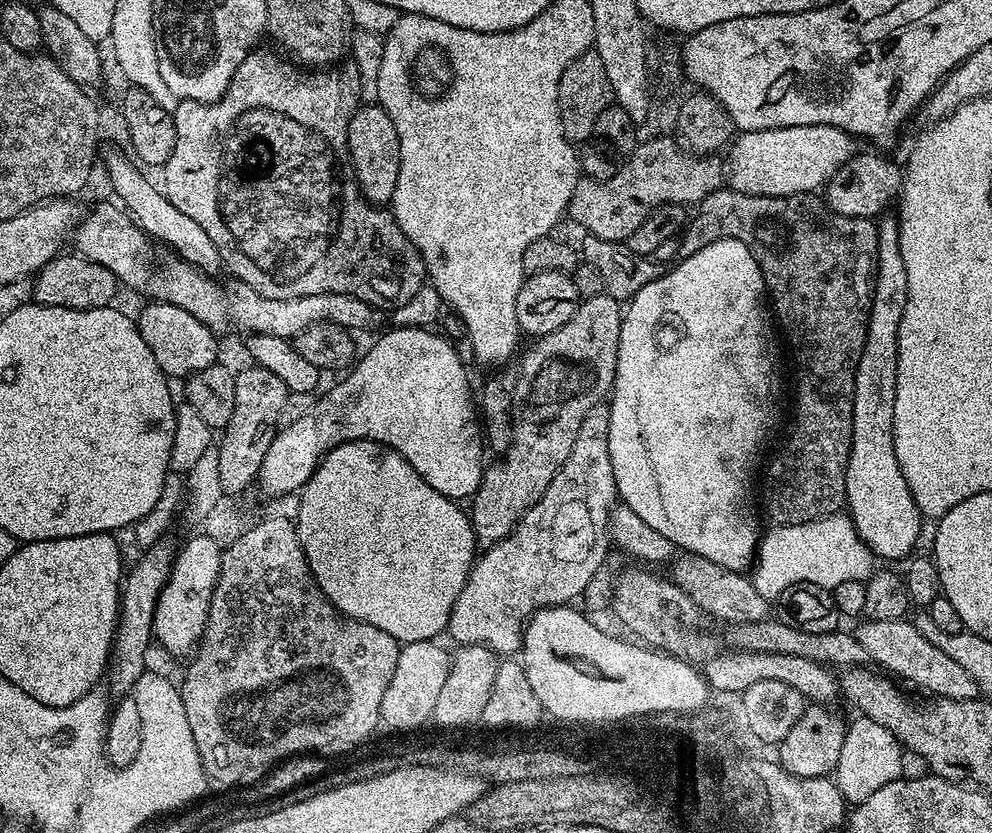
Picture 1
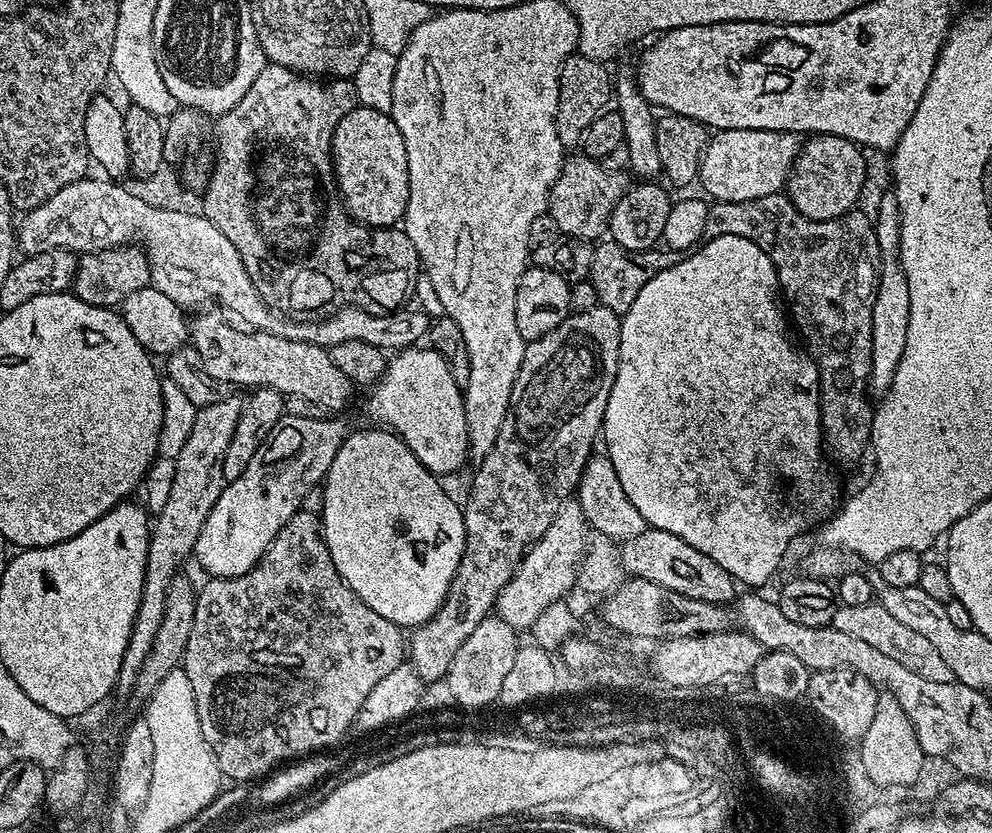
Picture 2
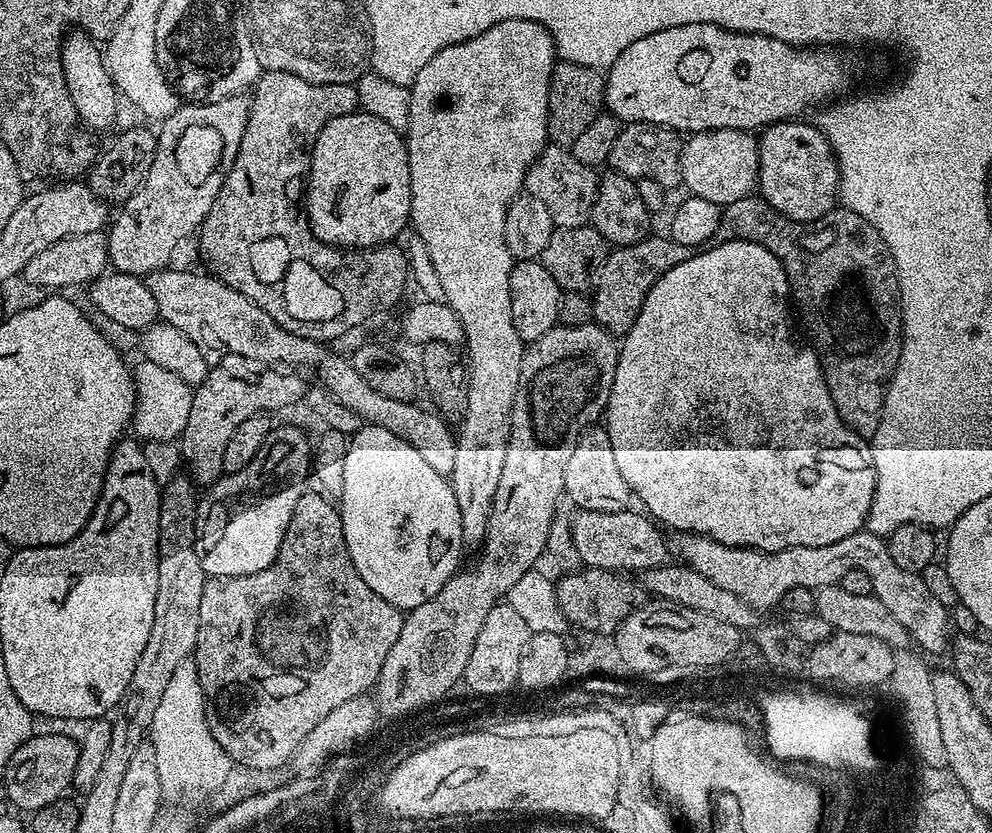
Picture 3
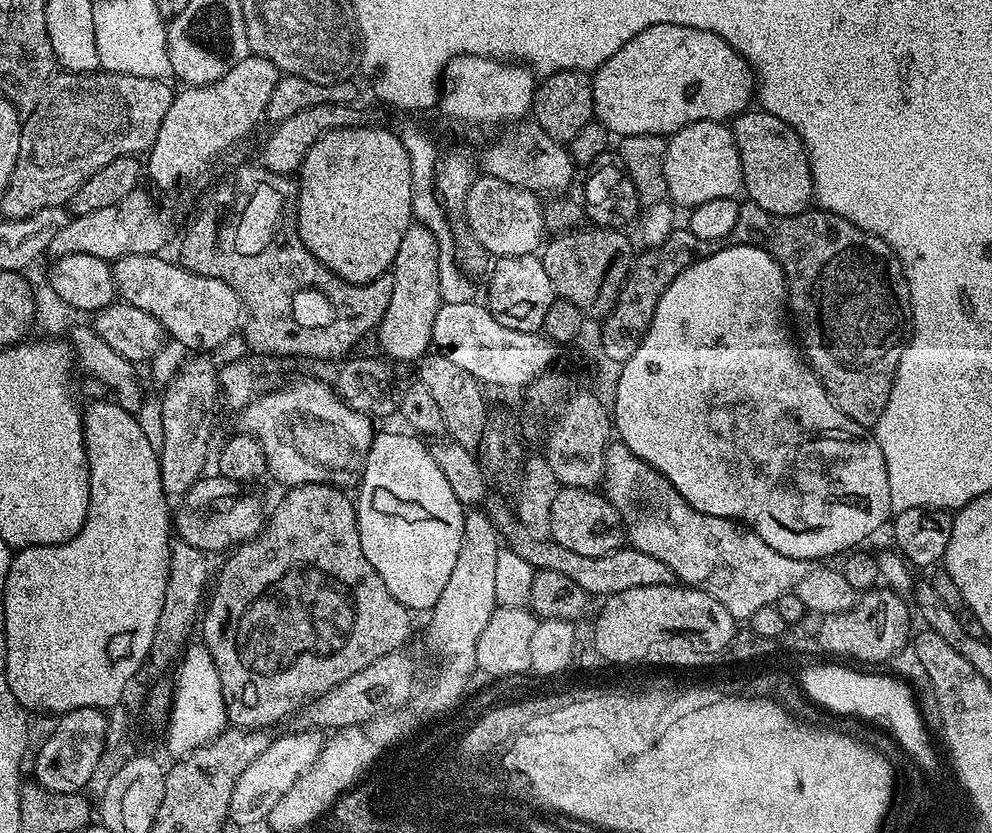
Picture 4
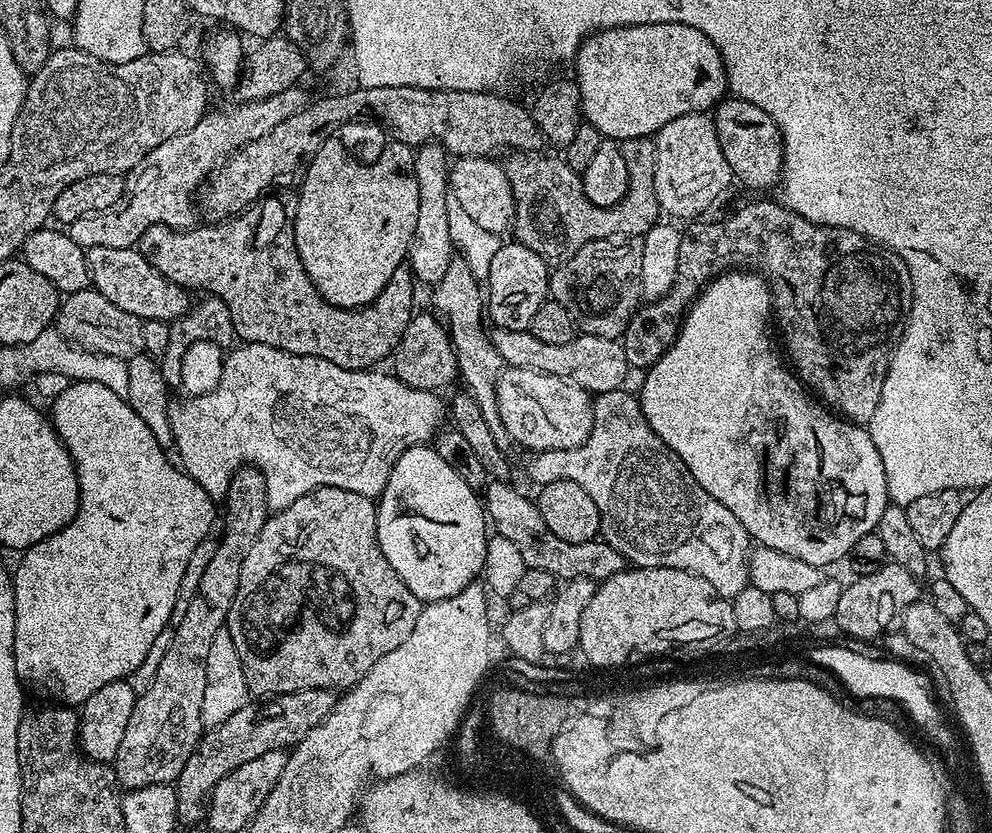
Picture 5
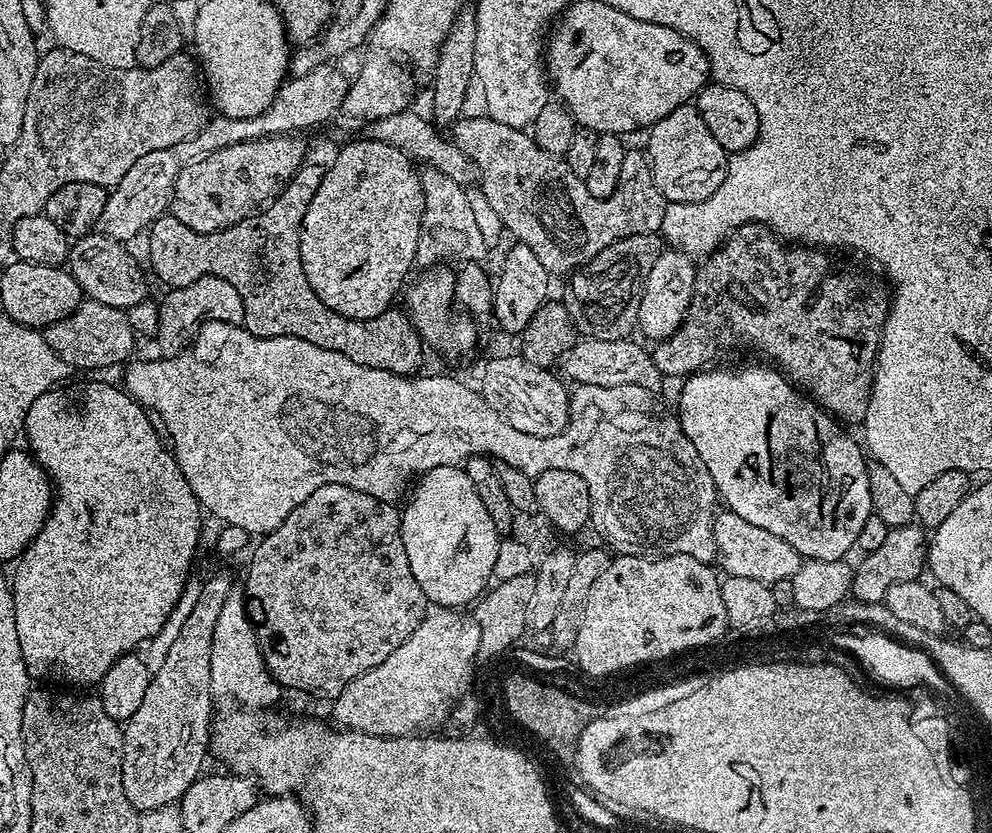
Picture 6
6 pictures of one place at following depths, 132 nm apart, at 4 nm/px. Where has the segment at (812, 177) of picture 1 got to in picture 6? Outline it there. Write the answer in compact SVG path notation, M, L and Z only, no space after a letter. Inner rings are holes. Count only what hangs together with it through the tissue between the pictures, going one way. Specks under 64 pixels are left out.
M675 108L672 113L666 118L662 118L657 124L653 124L651 128L647 129L646 136L648 136L648 148L646 147L646 155L648 157L648 164L652 168L652 177L656 183L656 189L663 194L665 201L674 204L703 204L704 201L710 199L711 195L715 193L723 180L727 176L729 153L725 152L722 146L718 146L718 141L714 139L714 134L710 134L710 129L706 127L706 122L700 120L700 115L694 110L685 110L684 108Z

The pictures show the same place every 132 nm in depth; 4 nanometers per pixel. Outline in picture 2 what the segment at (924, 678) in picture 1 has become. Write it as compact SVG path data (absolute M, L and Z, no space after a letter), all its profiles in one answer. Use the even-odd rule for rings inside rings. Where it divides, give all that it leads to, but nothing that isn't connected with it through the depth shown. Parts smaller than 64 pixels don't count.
M879 602L864 606L840 604L835 609L830 624L831 627L843 630L845 634L859 638L861 642L866 642L869 646L874 646L874 650L879 650L881 654L896 659L900 665L906 666L906 670L914 670L914 674L922 674L922 678L930 682L953 683L954 677L950 666L946 666L946 661L938 654L938 650L934 650L933 644L923 634L918 634L902 622L896 621L894 614L887 612Z

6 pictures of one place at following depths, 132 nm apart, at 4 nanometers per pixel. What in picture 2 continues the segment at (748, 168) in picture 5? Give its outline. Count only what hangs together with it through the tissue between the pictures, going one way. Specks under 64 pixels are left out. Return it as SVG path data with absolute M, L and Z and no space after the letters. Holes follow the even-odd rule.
M812 134L800 145L800 152L792 163L792 169L788 175L786 195L791 198L792 205L806 218L811 220L829 220L844 216L853 211L864 192L864 183L868 180L868 164L864 161L865 153L860 145L850 142L841 136L821 136Z

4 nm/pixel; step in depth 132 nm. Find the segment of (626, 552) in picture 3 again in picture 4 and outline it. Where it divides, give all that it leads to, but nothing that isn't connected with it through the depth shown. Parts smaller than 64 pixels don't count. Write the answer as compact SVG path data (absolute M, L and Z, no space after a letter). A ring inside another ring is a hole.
M561 487L550 511L550 539L577 554L601 556L625 547L626 529L618 510L614 510L614 506L599 491Z

